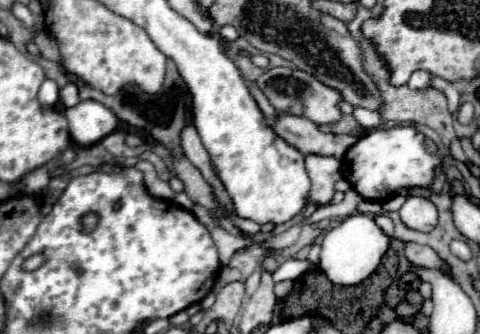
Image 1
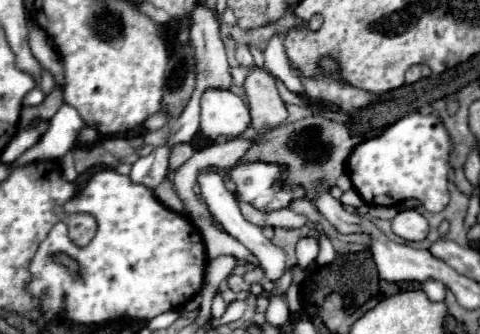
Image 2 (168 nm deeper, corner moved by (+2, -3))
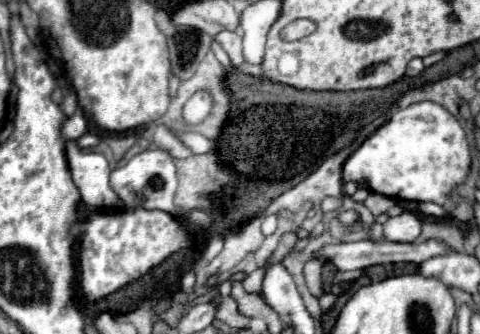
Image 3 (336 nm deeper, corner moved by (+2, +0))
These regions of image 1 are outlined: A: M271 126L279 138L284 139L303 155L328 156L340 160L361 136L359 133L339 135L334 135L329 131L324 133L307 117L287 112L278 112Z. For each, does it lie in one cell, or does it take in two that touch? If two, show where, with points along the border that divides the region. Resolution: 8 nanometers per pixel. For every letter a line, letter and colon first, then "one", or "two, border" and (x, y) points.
A: one

